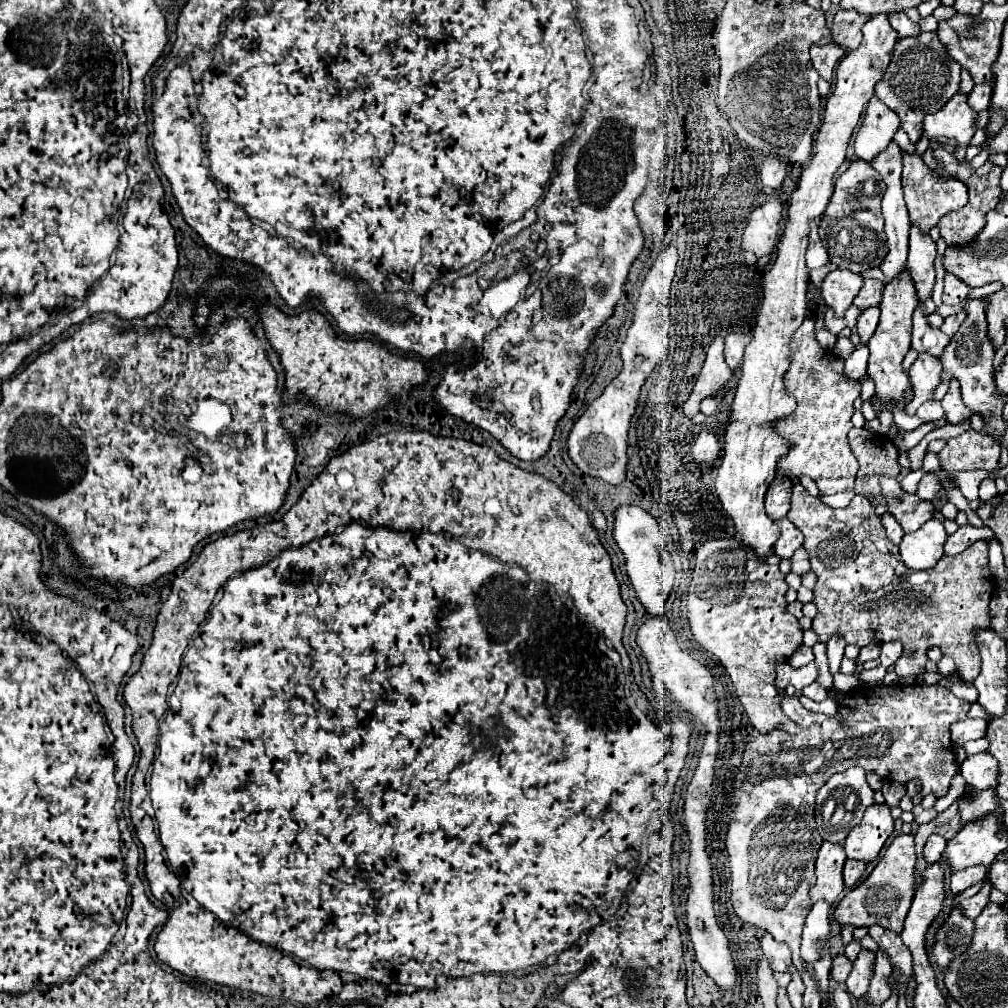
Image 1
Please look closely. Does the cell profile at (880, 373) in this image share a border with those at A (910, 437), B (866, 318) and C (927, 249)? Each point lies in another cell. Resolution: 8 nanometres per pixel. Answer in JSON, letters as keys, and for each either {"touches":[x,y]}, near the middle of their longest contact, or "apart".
{"A":"apart","B":{"touches":[876,325]},"C":{"touches":[914,285]}}

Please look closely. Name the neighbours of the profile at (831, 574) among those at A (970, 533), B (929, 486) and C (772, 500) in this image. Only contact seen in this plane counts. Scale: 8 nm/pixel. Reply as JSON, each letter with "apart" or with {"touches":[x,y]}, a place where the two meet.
{"A":{"touches":[965,548]},"B":"apart","C":{"touches":[789,499]}}

